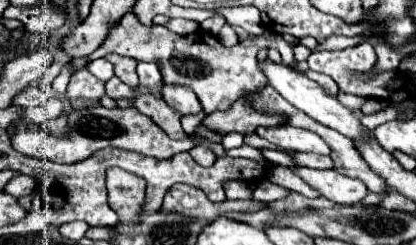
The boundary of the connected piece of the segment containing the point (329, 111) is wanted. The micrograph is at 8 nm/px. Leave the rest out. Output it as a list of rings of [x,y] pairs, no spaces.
[[[272,59],[260,61],[258,65],[260,65],[262,73],[266,75],[268,83],[270,83],[288,103],[292,103],[296,109],[304,111],[306,115],[310,115],[310,117],[316,119],[318,123],[322,123],[322,125],[326,125],[326,127],[330,127],[330,129],[336,129],[338,133],[342,133],[342,135],[346,135],[346,137],[350,137],[350,139],[364,139],[364,137],[366,137],[368,131],[366,131],[366,127],[362,127],[362,123],[358,121],[358,115],[356,115],[352,109],[344,107],[338,99],[330,97],[316,81],[308,79],[304,73],[298,73],[298,71],[282,65],[282,63],[274,63]]]

